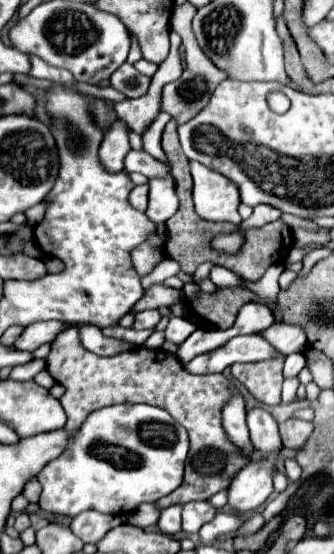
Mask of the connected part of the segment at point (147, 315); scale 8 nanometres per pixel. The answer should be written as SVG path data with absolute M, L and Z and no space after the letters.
M147 310L147 312L139 312L135 314L135 322L133 322L133 330L147 330L147 328L155 328L155 324L161 320L161 312L159 310Z

